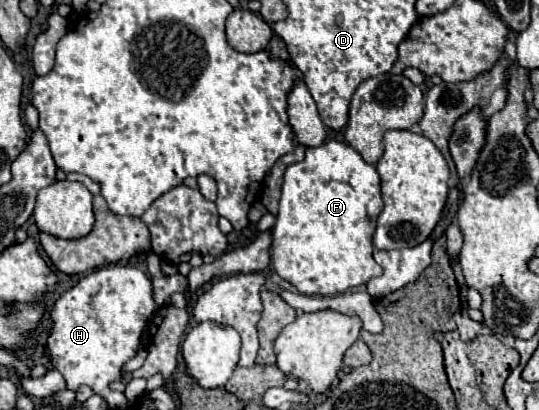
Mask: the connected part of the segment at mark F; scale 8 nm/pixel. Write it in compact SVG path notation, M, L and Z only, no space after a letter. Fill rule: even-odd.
M330 140L316 148L308 148L306 158L298 164L290 164L284 174L280 210L272 230L270 248L274 271L288 280L300 294L308 296L334 296L348 288L366 284L374 276L380 276L382 268L372 258L372 234L380 210L382 198L378 172L372 164L364 162L350 144Z

